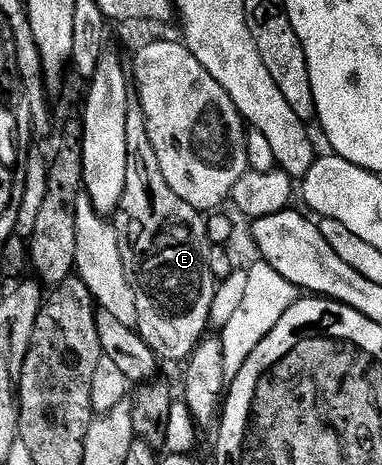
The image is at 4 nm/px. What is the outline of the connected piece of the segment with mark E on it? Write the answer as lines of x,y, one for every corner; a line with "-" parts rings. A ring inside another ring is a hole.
134,93
129,94
127,99
125,132
126,174
122,195
114,210
114,224
119,237
118,249
123,269
134,291
134,328
141,339
156,352
157,358
183,362
192,354
193,347
205,336
210,325
209,311
218,281
211,274
209,265
212,238
208,235
203,212
176,195
163,178
158,155
155,154
149,132
146,131
145,113
140,98

